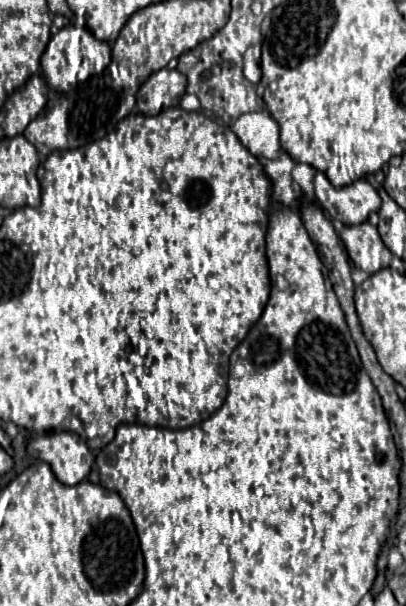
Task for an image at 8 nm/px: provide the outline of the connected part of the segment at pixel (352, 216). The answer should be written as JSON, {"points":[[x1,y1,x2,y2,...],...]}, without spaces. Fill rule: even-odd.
{"points":[[318,172,314,178,314,194,326,214,332,218,334,210,334,218,344,226,362,224,370,212,378,212,380,208,380,196,366,180,358,180,356,184,344,188,334,188,326,174]]}

